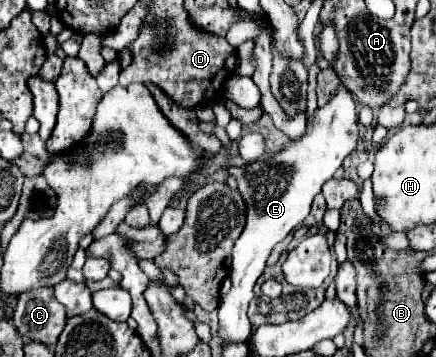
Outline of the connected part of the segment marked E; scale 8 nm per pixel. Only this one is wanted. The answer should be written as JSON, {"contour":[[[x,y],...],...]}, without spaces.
{"contour":[[[341,85],[337,95],[307,119],[307,131],[299,139],[291,139],[283,149],[273,153],[267,161],[255,161],[243,167],[231,167],[237,179],[237,189],[245,201],[245,229],[235,241],[231,263],[231,289],[219,305],[219,337],[223,341],[247,341],[251,323],[247,319],[247,305],[255,299],[253,285],[265,269],[265,261],[273,247],[281,243],[311,211],[313,197],[321,193],[325,181],[341,167],[343,159],[357,145],[357,113],[353,95]]]}

